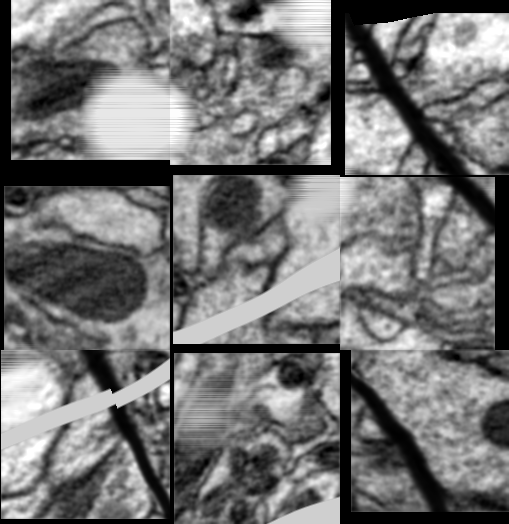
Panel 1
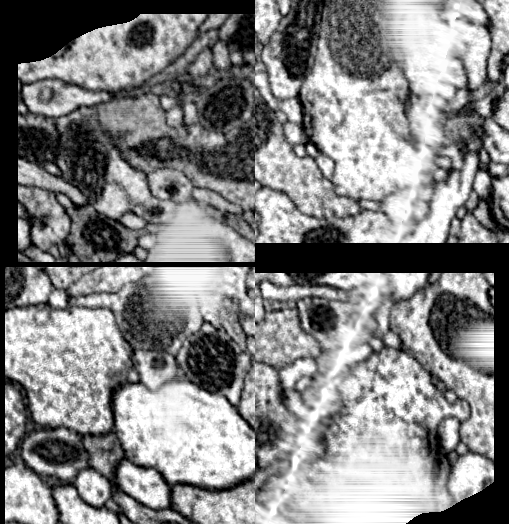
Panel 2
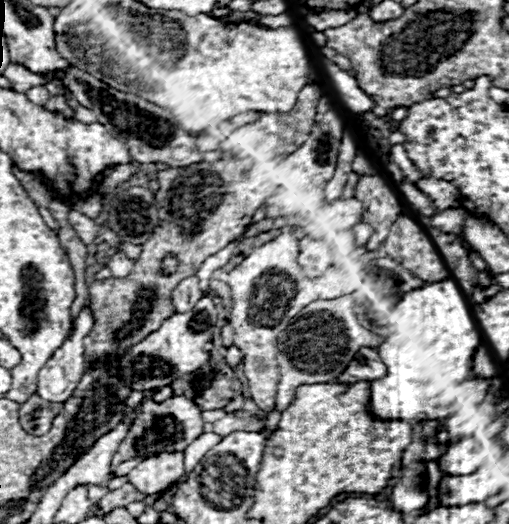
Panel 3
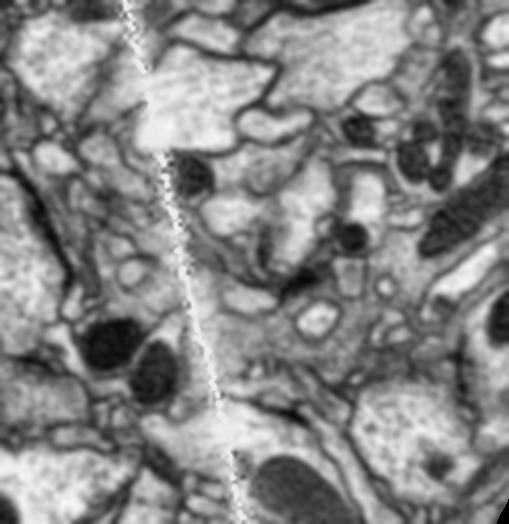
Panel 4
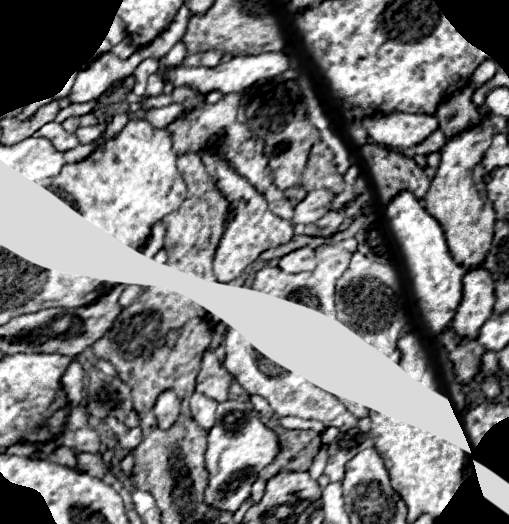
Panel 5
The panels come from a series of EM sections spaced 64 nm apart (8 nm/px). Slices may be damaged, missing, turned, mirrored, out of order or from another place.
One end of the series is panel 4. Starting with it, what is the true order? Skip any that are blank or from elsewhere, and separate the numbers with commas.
4, 1, 5, 3, 2

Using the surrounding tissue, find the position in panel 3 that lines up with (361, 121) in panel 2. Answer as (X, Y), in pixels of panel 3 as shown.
(221, 68)

